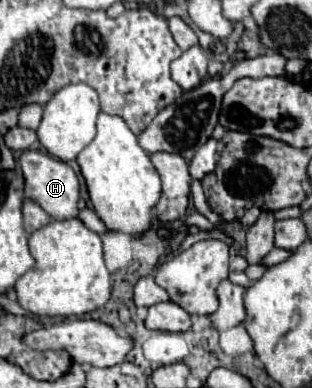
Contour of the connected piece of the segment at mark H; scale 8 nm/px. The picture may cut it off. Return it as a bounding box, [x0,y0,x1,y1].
[20,151,80,219]

